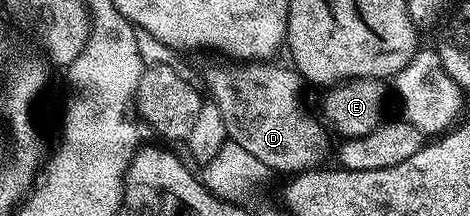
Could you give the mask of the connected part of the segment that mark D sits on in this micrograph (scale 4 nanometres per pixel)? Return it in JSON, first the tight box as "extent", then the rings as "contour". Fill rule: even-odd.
{"extent":[203,61,333,173],"contour":[[[241,61],[227,66],[231,67],[209,68],[203,79],[211,90],[209,99],[221,111],[228,140],[253,153],[271,173],[298,173],[326,164],[327,154],[333,151],[332,136],[307,112],[303,104],[305,80],[294,66],[278,67],[275,61]]]}

